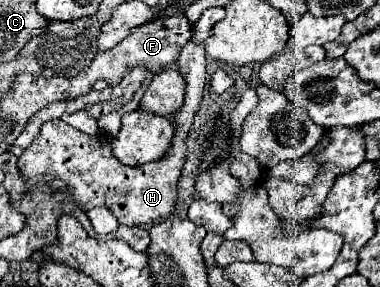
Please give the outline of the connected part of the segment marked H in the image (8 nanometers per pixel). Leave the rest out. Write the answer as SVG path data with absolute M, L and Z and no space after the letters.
M188 41L178 59L178 71L186 81L186 97L180 111L174 113L174 127L176 133L172 137L168 153L160 161L146 163L146 167L128 167L122 165L110 145L110 137L102 131L96 135L84 135L82 131L76 131L74 127L68 127L64 121L48 121L42 125L38 137L24 149L24 153L18 159L18 169L22 177L26 179L24 193L32 191L36 185L44 185L48 191L62 191L66 189L74 199L76 205L84 211L104 205L108 207L120 225L126 227L144 227L156 221L164 221L174 215L176 207L176 181L180 177L180 171L186 161L186 139L188 131L194 123L194 115L202 103L202 91L206 85L206 51L202 43Z

